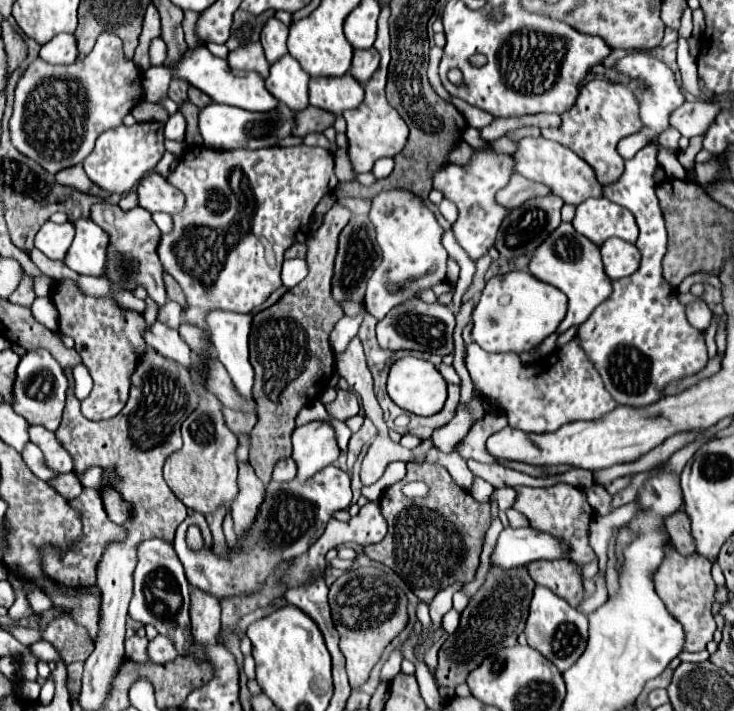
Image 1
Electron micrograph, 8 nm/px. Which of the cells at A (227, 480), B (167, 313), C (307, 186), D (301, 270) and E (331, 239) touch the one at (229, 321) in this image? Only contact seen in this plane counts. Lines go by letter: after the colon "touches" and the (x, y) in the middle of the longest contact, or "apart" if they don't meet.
A: touches (211, 344)
B: apart
C: touches (222, 310)
D: apart
E: touches (248, 357)

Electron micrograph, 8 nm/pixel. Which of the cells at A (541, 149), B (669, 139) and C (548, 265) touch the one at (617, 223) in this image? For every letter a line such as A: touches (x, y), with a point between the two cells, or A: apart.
A: touches (588, 199)
B: apart
C: touches (584, 235)

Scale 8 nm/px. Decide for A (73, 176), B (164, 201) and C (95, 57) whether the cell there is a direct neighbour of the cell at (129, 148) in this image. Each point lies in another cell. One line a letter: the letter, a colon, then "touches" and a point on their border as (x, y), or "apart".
A: touches (93, 181)
B: touches (139, 180)
C: touches (97, 138)

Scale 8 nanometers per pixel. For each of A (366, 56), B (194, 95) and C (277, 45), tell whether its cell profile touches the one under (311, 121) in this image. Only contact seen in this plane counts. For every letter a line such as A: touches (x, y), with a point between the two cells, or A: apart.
A: apart
B: apart
C: apart

